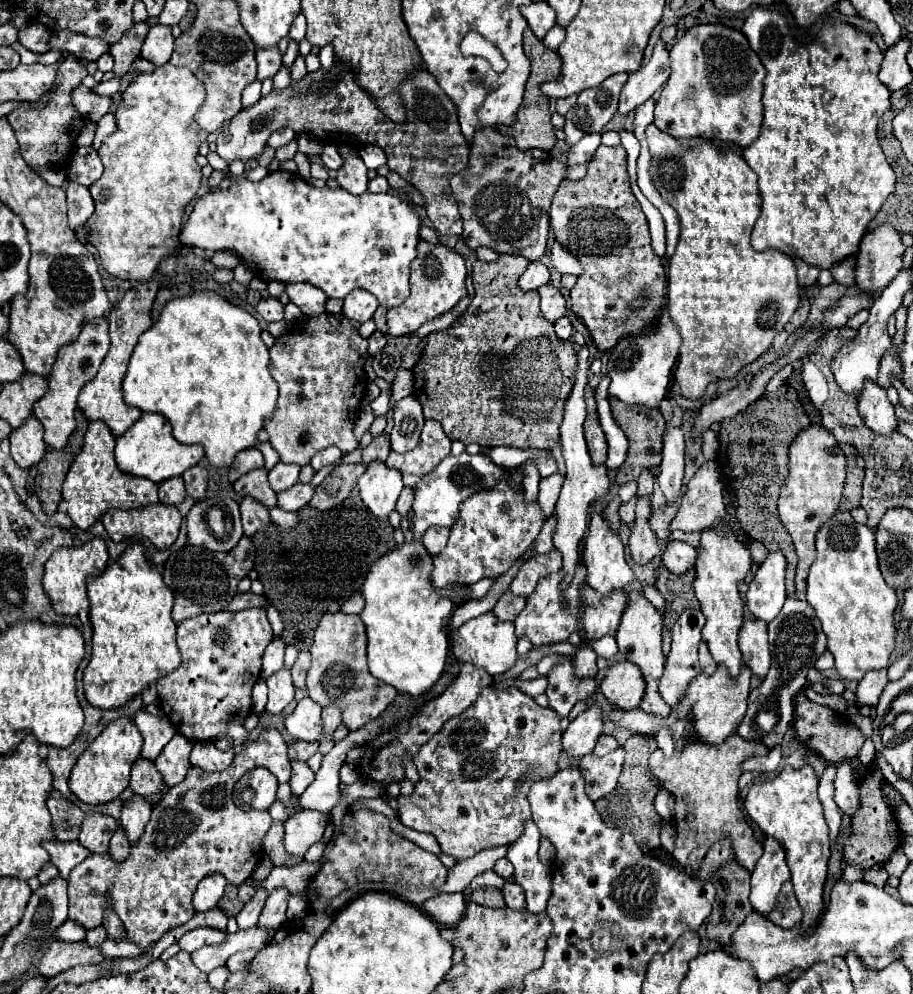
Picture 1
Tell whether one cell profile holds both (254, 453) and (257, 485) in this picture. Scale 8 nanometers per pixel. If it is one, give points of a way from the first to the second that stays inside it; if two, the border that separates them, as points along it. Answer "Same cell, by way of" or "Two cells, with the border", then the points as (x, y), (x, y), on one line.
Two cells, with the border (233, 483), (236, 480), (239, 480), (240, 476), (244, 476), (244, 474), (247, 474), (248, 472), (255, 470), (256, 468), (265, 467)

